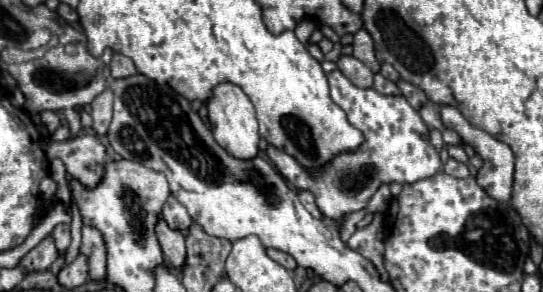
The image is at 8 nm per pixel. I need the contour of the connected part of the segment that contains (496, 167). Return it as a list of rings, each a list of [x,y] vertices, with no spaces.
[[[444,105],[444,107],[442,107],[442,123],[444,123],[444,127],[450,127],[450,129],[458,131],[458,135],[460,135],[466,143],[470,143],[470,145],[476,149],[476,153],[484,159],[484,165],[482,165],[482,169],[478,171],[478,177],[476,177],[478,185],[480,185],[492,199],[508,203],[508,201],[512,199],[512,185],[514,185],[514,153],[510,151],[510,147],[504,145],[502,141],[494,139],[494,137],[488,135],[486,131],[482,131],[482,129],[470,125],[470,123],[464,119],[464,115],[462,115],[456,107],[450,107],[450,105]]]

